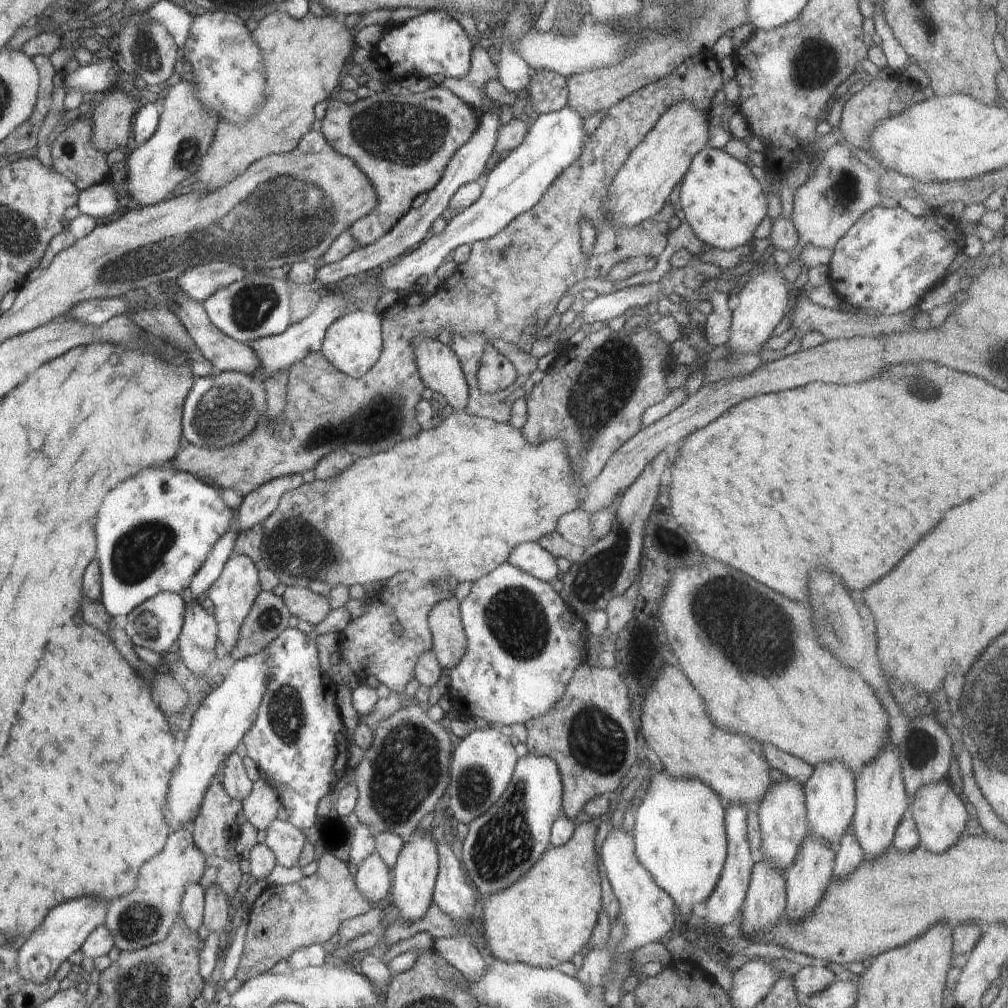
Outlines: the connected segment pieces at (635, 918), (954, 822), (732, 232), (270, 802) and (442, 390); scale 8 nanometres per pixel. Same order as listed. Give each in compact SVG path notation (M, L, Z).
M616 828L615 833L606 838L599 851L604 874L608 877L614 896L620 903L619 916L625 925L625 936L614 950L615 958L620 959L624 954L632 953L651 943L661 943L674 928L674 902L671 902L668 894L655 886L650 874L638 863L632 833L624 828Z
M949 780L922 786L915 796L909 798L908 814L914 820L919 843L930 853L947 852L964 835L969 815L962 800L953 792Z
M708 144L693 157L681 183L680 205L685 219L705 248L729 251L748 244L767 216L767 198L748 164Z
M263 779L254 781L250 795L241 802L244 818L258 831L264 831L277 819L281 807L277 790Z
M416 338L415 358L422 383L426 388L432 389L436 397L444 399L454 411L464 410L469 400L469 387L453 350L444 346L437 339Z

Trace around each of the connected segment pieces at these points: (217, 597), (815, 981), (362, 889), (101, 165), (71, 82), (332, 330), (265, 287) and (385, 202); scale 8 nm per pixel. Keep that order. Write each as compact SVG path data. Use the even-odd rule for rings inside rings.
M232 554L231 558L223 567L220 577L212 584L208 590L208 598L214 605L214 613L212 614L217 625L217 636L226 651L224 655L230 655L235 648L240 637L242 624L245 622L246 616L250 613L254 600L261 592L260 582L258 579L259 567L254 565L250 558L244 554Z
M816 962L813 965L802 968L793 977L793 984L795 990L800 994L814 997L828 989L837 980L832 970L828 970L823 964Z
M376 852L358 866L354 879L355 886L368 903L377 905L385 897L389 898L392 885L389 869L381 855Z
M77 118L59 131L52 139L51 158L53 170L73 183L78 190L89 189L93 185L104 183L110 174L106 153L98 150L94 144L94 126L92 118L84 120Z
M94 60L90 65L81 66L78 70L63 71L63 82L67 93L77 91L82 93L105 93L120 85L117 74L112 67L114 60Z
M371 309L354 310L339 317L327 330L321 354L330 365L350 377L362 377L379 360L383 351L382 318Z
M248 272L241 280L215 291L201 304L209 322L220 332L234 341L252 345L260 338L281 334L289 328L291 287L282 275L269 277Z
M441 85L428 88L422 94L408 93L404 96L394 96L386 89L385 92L374 93L365 100L357 99L353 104L332 97L326 115L321 118L320 132L329 148L349 157L366 174L377 195L376 208L366 217L354 222L349 229L358 247L374 245L412 210L411 205L417 195L427 194L436 186L453 153L476 133L479 118L478 111Z

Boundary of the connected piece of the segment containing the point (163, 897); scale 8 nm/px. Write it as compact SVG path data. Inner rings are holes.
M182 828L172 832L166 840L162 853L141 867L137 888L126 897L119 897L107 904L108 916L105 918L104 926L111 933L115 948L119 951L131 952L164 941L169 936L175 921L181 915L181 903L186 888L191 883L198 883L204 872L205 859L202 852L194 845L190 829Z

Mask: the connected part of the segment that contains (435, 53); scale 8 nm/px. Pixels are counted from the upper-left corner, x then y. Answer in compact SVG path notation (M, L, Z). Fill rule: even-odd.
M448 10L426 11L400 26L388 25L384 28L382 41L377 46L380 54L388 60L391 76L395 79L406 78L412 74L460 79L466 77L471 68L473 44L457 17Z

